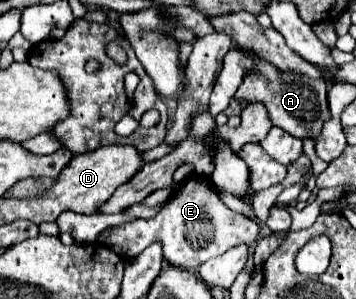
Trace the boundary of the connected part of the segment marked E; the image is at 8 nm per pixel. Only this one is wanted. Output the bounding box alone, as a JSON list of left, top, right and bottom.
[105,175,259,269]

